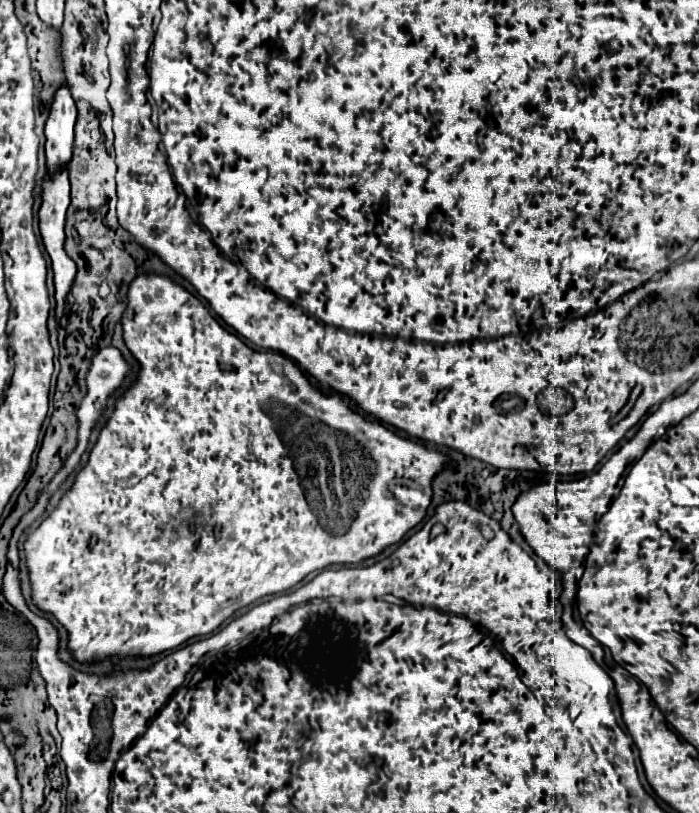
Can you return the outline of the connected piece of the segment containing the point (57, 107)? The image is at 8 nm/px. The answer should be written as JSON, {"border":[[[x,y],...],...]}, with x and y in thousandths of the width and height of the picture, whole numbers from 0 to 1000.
{"border":[[[97,103],[77,116],[72,143],[66,148],[66,194],[72,214],[83,212],[89,202],[103,194],[103,175],[106,175],[106,153],[109,153],[109,128],[100,118]]]}

